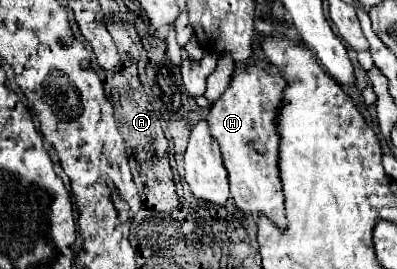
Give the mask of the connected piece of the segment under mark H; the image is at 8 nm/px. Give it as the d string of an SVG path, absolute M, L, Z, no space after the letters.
M242 70L232 78L222 98L212 104L206 116L210 134L220 146L224 166L230 176L230 196L234 198L236 208L256 218L268 218L282 232L286 230L286 214L278 170L280 134L274 122L278 118L284 88L286 80L282 76L268 74L268 80L262 82L262 76L256 70Z

